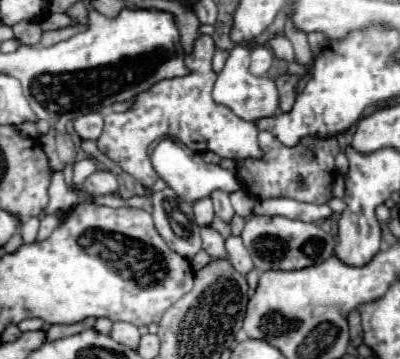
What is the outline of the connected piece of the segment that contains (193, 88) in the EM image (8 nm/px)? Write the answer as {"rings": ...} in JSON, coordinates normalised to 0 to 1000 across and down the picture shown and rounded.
{"rings":[[[530,100],[490,106],[480,145],[460,162],[460,178],[470,178],[470,212],[440,212],[440,223],[400,223],[400,234],[385,234],[370,245],[370,256],[335,267],[325,279],[325,306],[260,323],[260,362],[240,396],[245,412],[310,479],[335,490],[355,518],[375,524],[395,501],[395,485],[380,468],[370,435],[370,412],[405,379],[450,390],[465,407],[470,396],[500,396],[495,407],[515,407],[515,418],[585,451],[615,440],[650,446],[660,429],[645,401],[645,357],[630,340],[600,334],[570,295],[530,284],[530,240],[540,228],[540,201],[530,201],[535,145],[540,123]]]}

